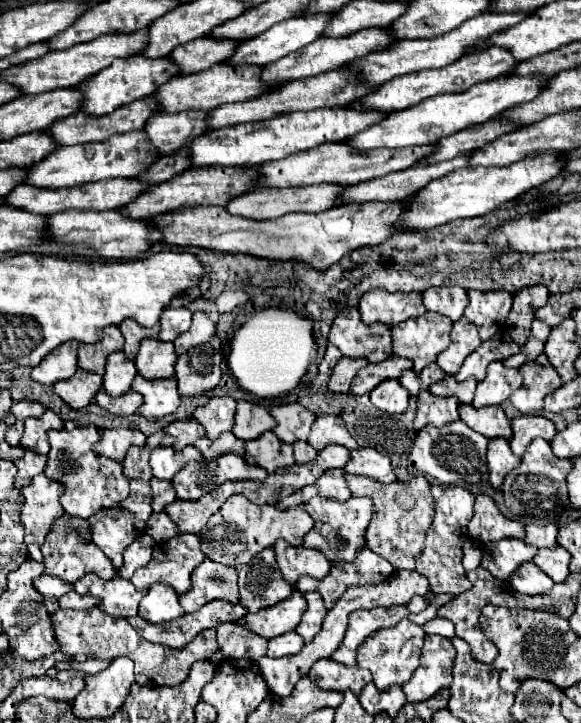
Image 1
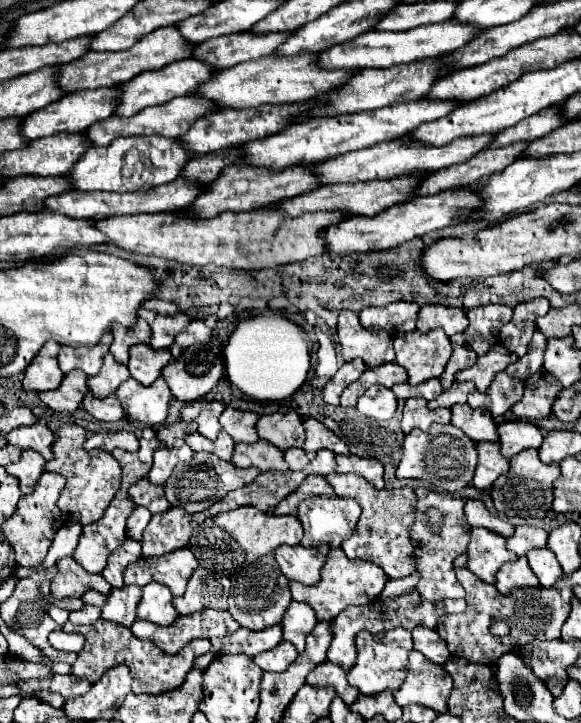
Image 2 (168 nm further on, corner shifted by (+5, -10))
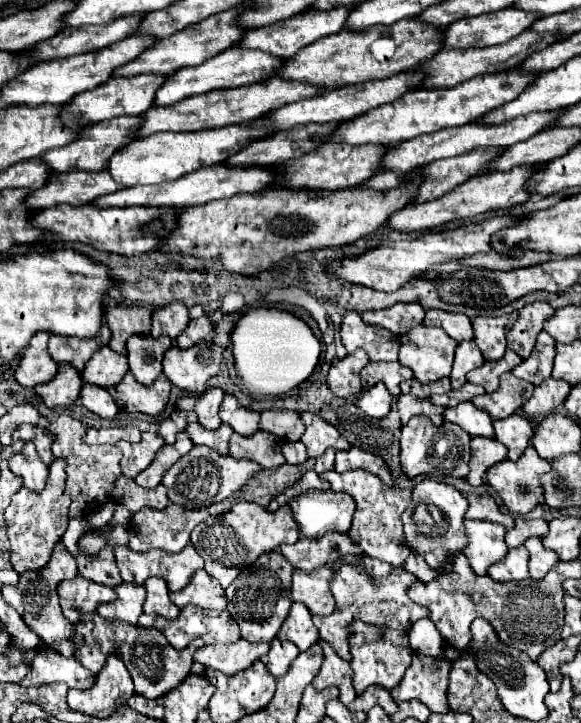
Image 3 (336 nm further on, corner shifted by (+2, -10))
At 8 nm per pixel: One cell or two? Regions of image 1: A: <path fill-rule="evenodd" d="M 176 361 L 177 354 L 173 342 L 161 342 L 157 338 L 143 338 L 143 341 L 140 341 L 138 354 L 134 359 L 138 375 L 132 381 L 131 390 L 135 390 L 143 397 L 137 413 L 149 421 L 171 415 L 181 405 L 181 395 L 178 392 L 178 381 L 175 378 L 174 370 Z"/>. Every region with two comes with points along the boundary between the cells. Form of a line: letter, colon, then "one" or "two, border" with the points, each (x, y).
A: two, border (138, 375), (140, 374), (148, 379), (174, 376)

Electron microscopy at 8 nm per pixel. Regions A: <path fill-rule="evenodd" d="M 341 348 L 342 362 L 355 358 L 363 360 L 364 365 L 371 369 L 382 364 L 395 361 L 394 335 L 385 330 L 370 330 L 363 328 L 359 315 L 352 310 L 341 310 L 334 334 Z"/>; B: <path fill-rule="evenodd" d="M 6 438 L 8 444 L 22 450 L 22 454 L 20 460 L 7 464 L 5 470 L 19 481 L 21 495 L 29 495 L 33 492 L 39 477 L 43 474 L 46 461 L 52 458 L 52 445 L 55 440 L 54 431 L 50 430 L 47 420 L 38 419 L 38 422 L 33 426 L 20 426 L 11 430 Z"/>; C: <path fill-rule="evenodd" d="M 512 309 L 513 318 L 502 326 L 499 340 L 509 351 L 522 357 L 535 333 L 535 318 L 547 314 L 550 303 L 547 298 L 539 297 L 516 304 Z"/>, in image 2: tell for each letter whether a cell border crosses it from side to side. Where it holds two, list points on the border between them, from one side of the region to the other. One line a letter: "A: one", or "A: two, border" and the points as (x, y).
A: one
B: two, border (22, 451), (27, 448), (34, 449), (45, 461)
C: one

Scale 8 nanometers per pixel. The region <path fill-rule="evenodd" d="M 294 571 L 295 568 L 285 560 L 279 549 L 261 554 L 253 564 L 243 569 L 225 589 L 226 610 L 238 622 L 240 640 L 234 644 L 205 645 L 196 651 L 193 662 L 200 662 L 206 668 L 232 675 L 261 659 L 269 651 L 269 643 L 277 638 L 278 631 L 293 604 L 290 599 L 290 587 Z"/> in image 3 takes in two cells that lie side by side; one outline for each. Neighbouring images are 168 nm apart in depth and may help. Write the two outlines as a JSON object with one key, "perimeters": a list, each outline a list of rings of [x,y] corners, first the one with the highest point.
{"perimeters":[[[[277,549],[261,554],[253,564],[243,569],[236,576],[236,579],[227,586],[225,589],[227,597],[226,610],[238,622],[242,639],[253,643],[263,641],[270,643],[274,638],[277,638],[278,631],[286,617],[288,617],[289,608],[293,604],[292,599],[290,599],[290,587],[294,571],[295,568],[291,567],[288,560],[285,560],[282,553]]],[[[240,638],[234,644],[210,644],[198,649],[193,662],[232,675],[250,667],[270,649],[269,642],[250,642]]]]}

